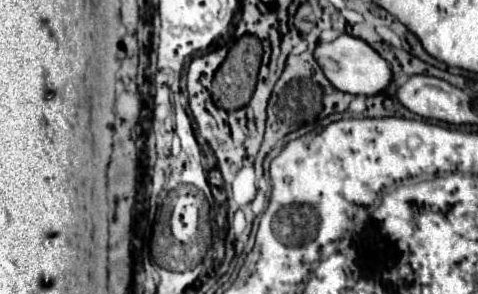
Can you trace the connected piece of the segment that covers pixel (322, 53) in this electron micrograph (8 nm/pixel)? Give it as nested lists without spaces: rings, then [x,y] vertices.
[[[340,34],[332,42],[318,42],[314,48],[314,60],[318,62],[330,84],[348,94],[372,96],[382,92],[390,82],[390,66],[364,40],[350,34]]]

